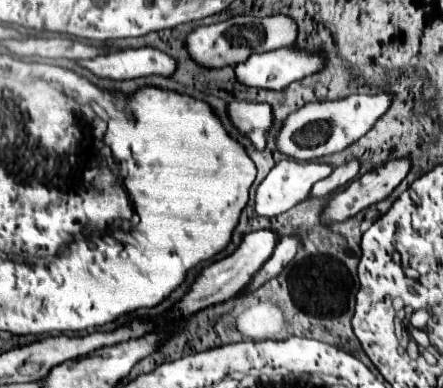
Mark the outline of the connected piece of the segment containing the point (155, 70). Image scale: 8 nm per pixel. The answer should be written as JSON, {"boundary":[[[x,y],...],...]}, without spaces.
{"boundary":[[[154,47],[112,51],[96,59],[80,61],[80,65],[98,77],[108,77],[114,81],[148,75],[172,75],[176,71],[176,59]]]}

